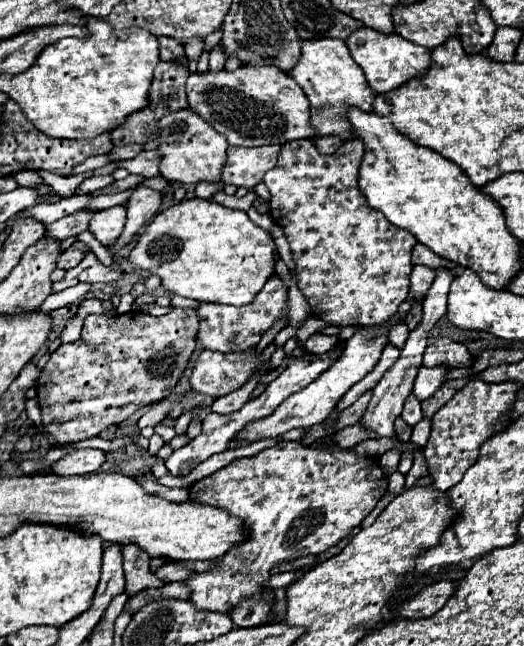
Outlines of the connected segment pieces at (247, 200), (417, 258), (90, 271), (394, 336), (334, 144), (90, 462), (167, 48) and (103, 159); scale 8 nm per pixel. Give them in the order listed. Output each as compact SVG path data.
M250 190L244 198L238 198L238 196L226 196L224 192L218 192L218 194L212 196L212 200L216 200L218 204L228 206L228 208L236 208L236 210L244 210L244 212L246 212L248 208L252 208L252 204L254 204L256 198L258 198L258 196L256 196L254 190Z
M420 242L412 250L412 264L422 264L422 266L430 266L430 268L446 266L446 268L450 268L456 274L456 264L452 264L452 262L440 258L440 256L436 256L428 246L424 246Z
M90 250L76 268L68 270L66 276L64 276L60 282L54 282L54 284L52 284L52 292L66 290L66 288L76 286L76 284L80 284L80 282L90 282L90 284L96 284L96 282L116 284L122 276L124 276L124 272L108 270L108 268L96 258L96 254Z
M400 320L398 324L394 324L394 326L390 326L390 328L386 330L386 338L388 338L388 342L394 344L396 348L402 348L404 342L406 342L406 338L408 338L408 332L410 332L410 330L408 330L406 322Z
M328 136L328 138L316 140L316 148L320 154L334 154L340 146L342 146L342 138L338 138L338 136Z
M84 448L84 450L72 450L64 458L60 458L52 466L52 470L54 474L60 474L60 476L84 476L84 474L98 472L104 462L106 462L106 452Z
M158 36L158 40L160 40L160 58L162 60L184 58L184 46L178 40L172 40L168 36Z
M104 154L104 156L92 156L88 160L84 160L82 164L78 164L72 174L82 174L82 172L90 172L90 170L96 170L96 168L102 168L104 164L110 162L110 154Z

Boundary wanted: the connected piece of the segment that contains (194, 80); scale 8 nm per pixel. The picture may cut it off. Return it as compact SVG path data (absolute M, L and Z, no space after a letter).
M242 64L236 70L194 72L186 82L188 106L202 116L216 132L226 136L230 146L286 144L314 134L310 126L310 104L302 88L272 64Z

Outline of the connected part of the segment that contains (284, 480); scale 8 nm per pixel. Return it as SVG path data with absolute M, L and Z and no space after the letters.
M284 442L272 448L266 448L254 456L232 460L228 466L218 472L194 482L188 488L190 500L208 504L220 510L226 510L230 516L236 516L246 524L246 538L230 548L220 560L210 560L212 568L206 572L190 572L184 584L190 588L190 602L204 612L220 612L230 614L236 604L248 600L252 596L260 596L266 590L266 582L270 580L270 570L276 564L292 562L296 558L308 554L322 554L330 546L334 546L340 538L348 536L352 528L360 526L360 522L372 512L376 502L386 494L388 476L382 472L378 458L356 456L352 450L320 450L302 446L300 442Z

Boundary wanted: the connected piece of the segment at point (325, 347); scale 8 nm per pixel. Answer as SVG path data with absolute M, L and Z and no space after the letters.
M316 332L312 334L308 340L306 340L306 352L312 352L312 354L326 354L330 352L334 346L338 344L338 336L328 336L328 334L322 334L322 332Z

